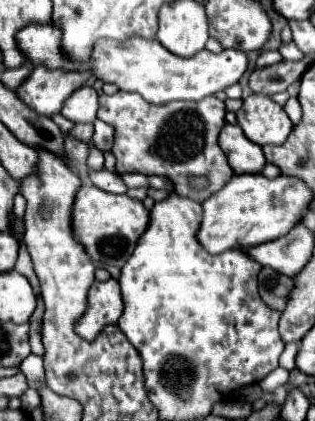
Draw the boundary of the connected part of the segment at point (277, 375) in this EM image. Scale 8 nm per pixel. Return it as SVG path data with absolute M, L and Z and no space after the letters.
M278 367L278 369L270 371L270 373L260 381L260 387L262 387L264 391L274 391L276 387L284 385L286 381L288 381L288 371L282 369L282 367Z

